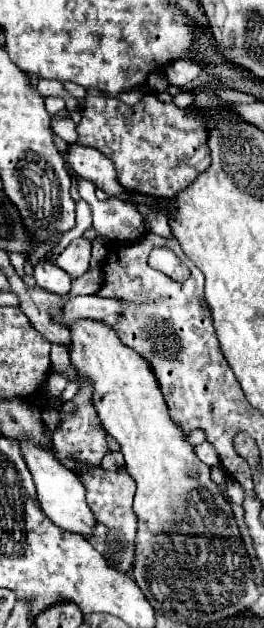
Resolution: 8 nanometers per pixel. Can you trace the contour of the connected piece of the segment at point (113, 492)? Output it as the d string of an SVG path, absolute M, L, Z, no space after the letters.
M81 466L77 472L79 480L87 488L87 504L93 510L97 522L103 522L109 526L107 534L107 562L115 566L117 570L131 574L133 568L133 554L135 554L135 534L137 534L137 518L131 510L133 496L135 496L135 482L127 474L127 470L121 472L105 472L99 466Z

